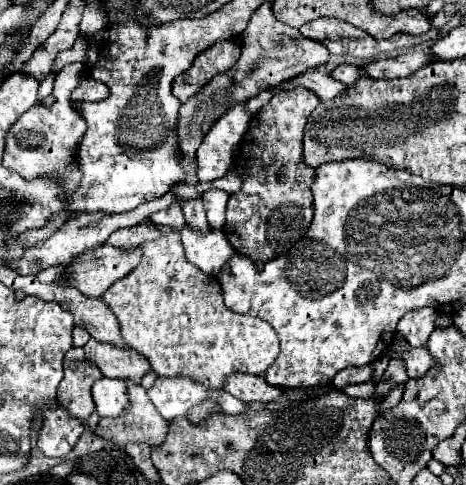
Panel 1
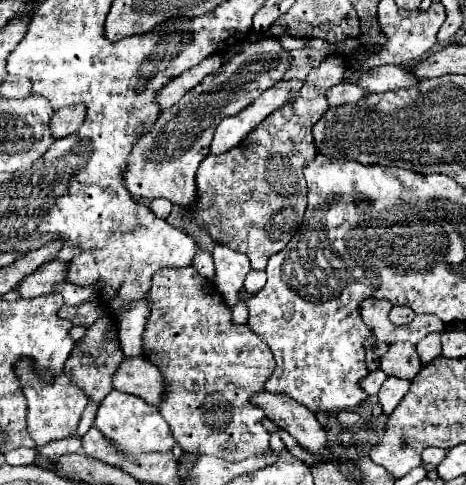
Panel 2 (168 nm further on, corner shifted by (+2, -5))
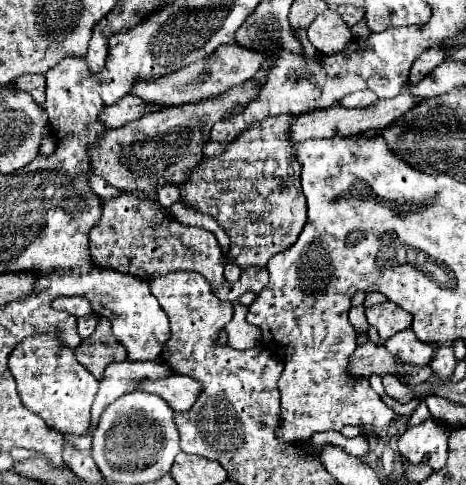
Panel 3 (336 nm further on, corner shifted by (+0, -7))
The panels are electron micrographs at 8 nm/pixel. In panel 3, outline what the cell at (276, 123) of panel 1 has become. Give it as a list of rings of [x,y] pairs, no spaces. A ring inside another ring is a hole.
[[[278,115],[250,125],[218,159],[202,159],[198,171],[194,171],[194,175],[190,175],[186,185],[180,189],[182,203],[194,207],[194,211],[202,211],[212,219],[218,219],[218,225],[230,237],[230,251],[226,257],[242,269],[266,267],[272,255],[282,253],[296,243],[306,223],[306,199],[300,187],[302,165],[294,159],[296,141],[290,139],[290,127],[294,125],[294,119],[298,119],[298,115]]]

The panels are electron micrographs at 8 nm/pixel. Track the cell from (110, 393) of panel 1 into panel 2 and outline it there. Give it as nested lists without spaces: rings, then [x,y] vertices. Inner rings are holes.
[[[112,389],[102,399],[94,427],[98,427],[104,433],[104,437],[112,441],[114,449],[118,453],[122,453],[124,457],[128,457],[128,461],[138,459],[142,453],[168,453],[168,451],[172,451],[172,447],[176,443],[172,439],[168,423],[160,415],[158,407],[148,405],[140,397],[134,397],[134,395],[116,391],[116,389]]]

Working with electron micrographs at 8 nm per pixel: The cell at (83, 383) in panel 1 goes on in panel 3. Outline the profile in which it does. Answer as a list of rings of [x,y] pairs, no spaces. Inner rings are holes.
[[[100,317],[94,333],[88,339],[82,339],[80,347],[74,349],[74,355],[98,381],[102,381],[102,371],[110,363],[124,361],[126,349],[114,337],[110,321],[106,317]]]

